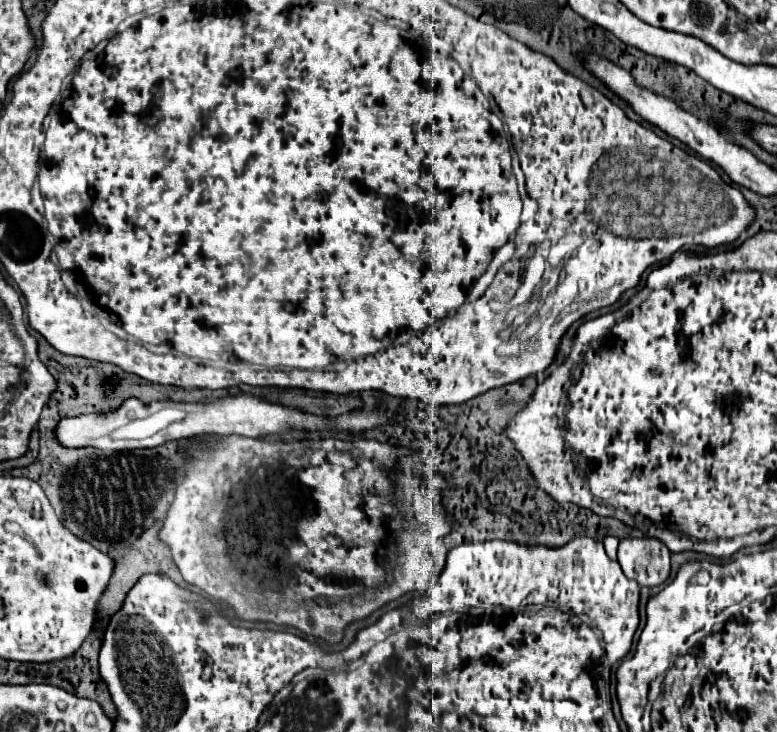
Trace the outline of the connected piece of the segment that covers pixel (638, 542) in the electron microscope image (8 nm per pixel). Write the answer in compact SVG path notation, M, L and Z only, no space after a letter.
M654 536L622 538L618 562L628 578L648 588L660 586L670 574L670 550Z

